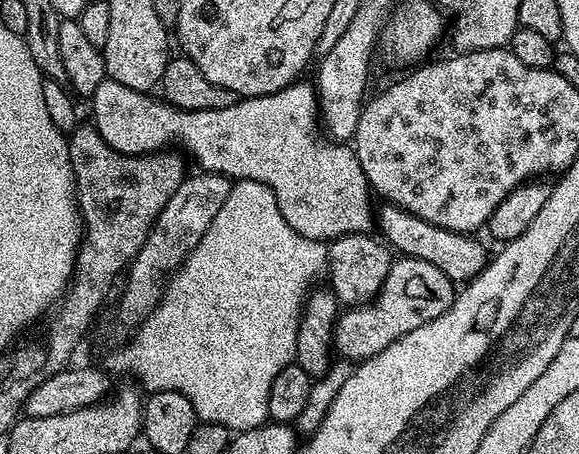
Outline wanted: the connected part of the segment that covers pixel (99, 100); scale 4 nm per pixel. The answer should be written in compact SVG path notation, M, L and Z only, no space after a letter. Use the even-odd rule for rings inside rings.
M106 79L103 83L99 83L99 87L95 87L95 91L93 92L91 98L91 104L93 104L93 118L91 118L91 124L94 129L99 131L99 135L102 139L115 151L119 151L120 153L139 157L146 153L155 153L164 150L166 147L180 147L190 158L193 156L194 159L197 160L196 168L198 170L207 173L221 173L225 177L236 179L237 181L258 181L259 183L263 183L275 195L283 219L287 219L287 223L291 223L293 230L307 239L315 239L316 241L330 243L341 236L355 235L356 233L368 234L375 225L375 205L369 202L371 190L367 175L364 174L359 159L348 144L338 143L330 139L323 132L322 126L319 124L316 88L314 88L312 84L304 85L303 81L304 80L298 79L294 81L292 85L287 86L286 89L280 89L277 93L268 93L262 97L238 99L231 107L189 111L187 109L176 109L176 107L170 105L168 101L158 99L156 96L153 98L153 95L150 95L148 92L140 89L132 89L131 87L123 87L123 83L115 83L114 81Z

